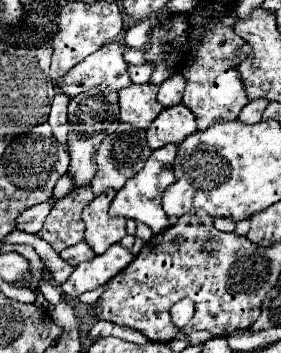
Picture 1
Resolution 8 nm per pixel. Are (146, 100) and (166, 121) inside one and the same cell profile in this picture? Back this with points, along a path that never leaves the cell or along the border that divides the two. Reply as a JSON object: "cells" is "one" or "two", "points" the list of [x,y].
{"cells":"two","points":[[146,131],[164,108]]}

